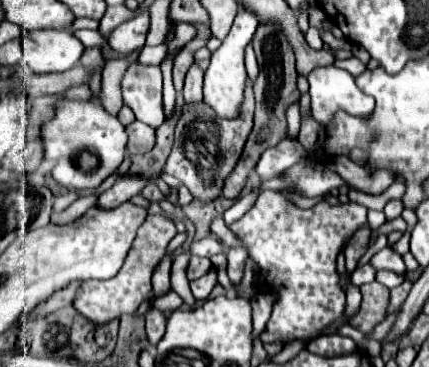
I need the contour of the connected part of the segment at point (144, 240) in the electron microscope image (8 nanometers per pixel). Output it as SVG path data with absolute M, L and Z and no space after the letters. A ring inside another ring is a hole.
M165 213L148 214L145 223L137 231L137 239L133 243L133 249L129 251L129 257L123 265L123 269L109 281L85 281L81 283L81 289L73 301L77 311L85 315L87 319L95 323L107 323L109 319L121 317L123 313L133 313L141 305L143 299L151 295L151 273L153 267L161 261L165 255L167 243L174 237L174 221Z

